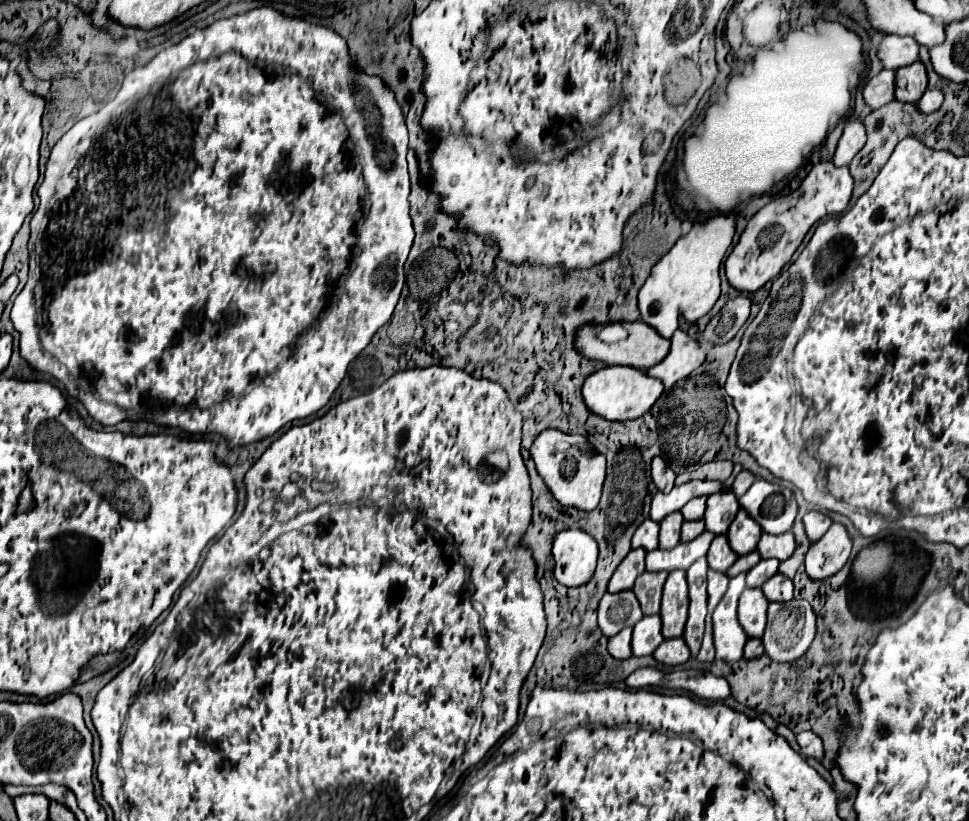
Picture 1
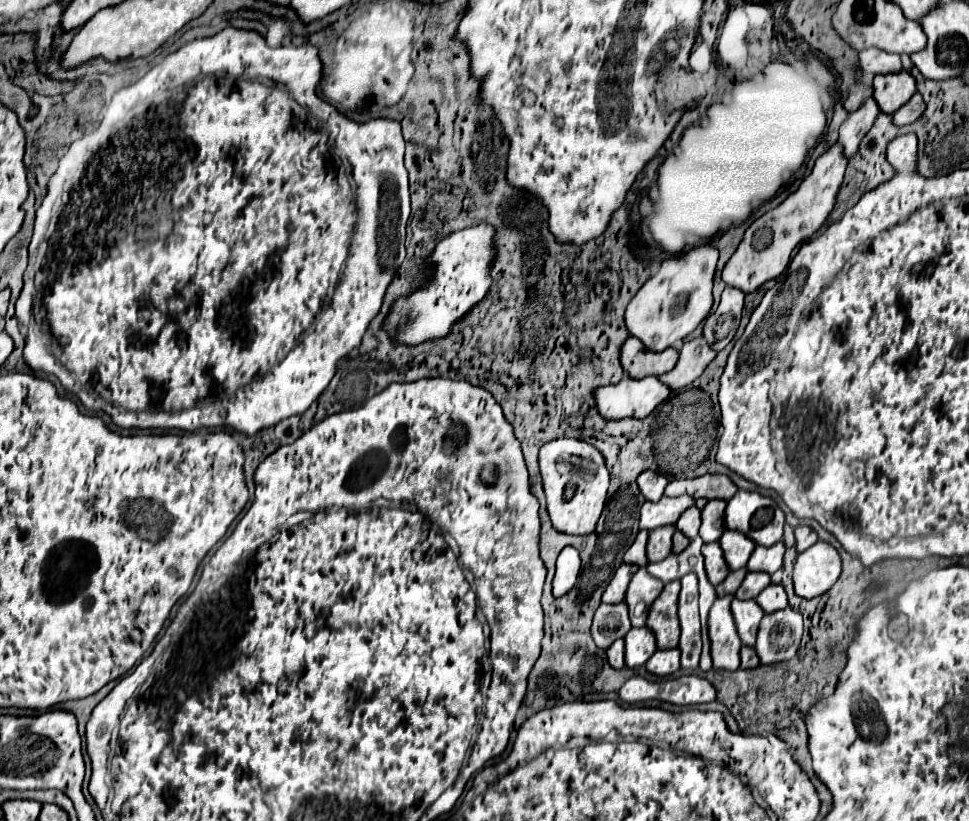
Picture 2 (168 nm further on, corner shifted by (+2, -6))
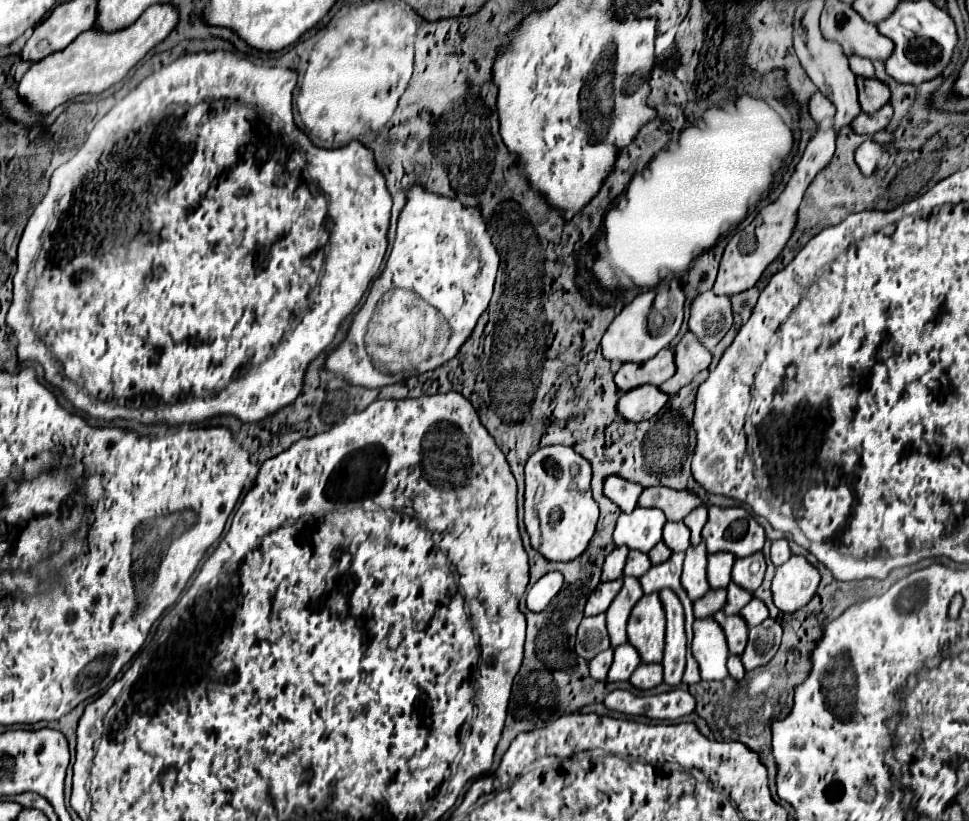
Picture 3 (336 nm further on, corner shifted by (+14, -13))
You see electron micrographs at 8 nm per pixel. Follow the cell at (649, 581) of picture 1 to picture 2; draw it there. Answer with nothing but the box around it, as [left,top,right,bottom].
[626,568,664,626]

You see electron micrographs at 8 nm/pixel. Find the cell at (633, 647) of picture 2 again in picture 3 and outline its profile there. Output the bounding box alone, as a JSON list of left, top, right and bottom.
[608,643,640,681]

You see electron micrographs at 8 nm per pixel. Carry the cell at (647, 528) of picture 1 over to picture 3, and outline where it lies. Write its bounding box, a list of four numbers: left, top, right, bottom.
[602,547,628,581]

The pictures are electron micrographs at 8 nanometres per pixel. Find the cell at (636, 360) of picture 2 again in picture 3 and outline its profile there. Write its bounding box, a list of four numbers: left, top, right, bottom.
[614,349,676,391]

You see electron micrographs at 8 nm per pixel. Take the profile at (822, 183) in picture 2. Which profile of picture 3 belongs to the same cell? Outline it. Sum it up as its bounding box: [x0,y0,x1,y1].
[712,129,836,297]

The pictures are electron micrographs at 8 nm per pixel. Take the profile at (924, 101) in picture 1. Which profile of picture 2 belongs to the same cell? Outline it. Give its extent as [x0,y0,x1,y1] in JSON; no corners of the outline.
[892,94,924,126]

